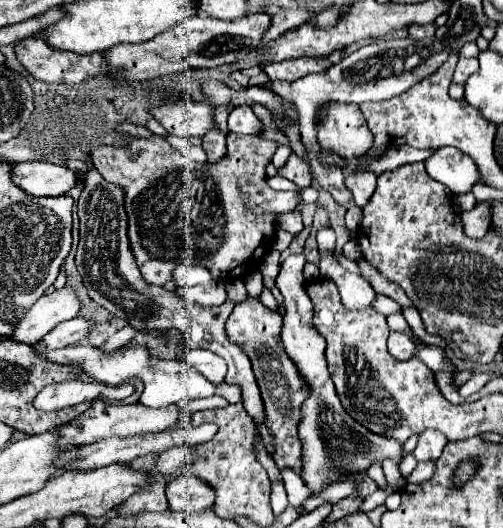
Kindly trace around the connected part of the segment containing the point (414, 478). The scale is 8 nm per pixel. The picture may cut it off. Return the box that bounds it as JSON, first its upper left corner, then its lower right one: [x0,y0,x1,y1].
[407,461,435,483]

